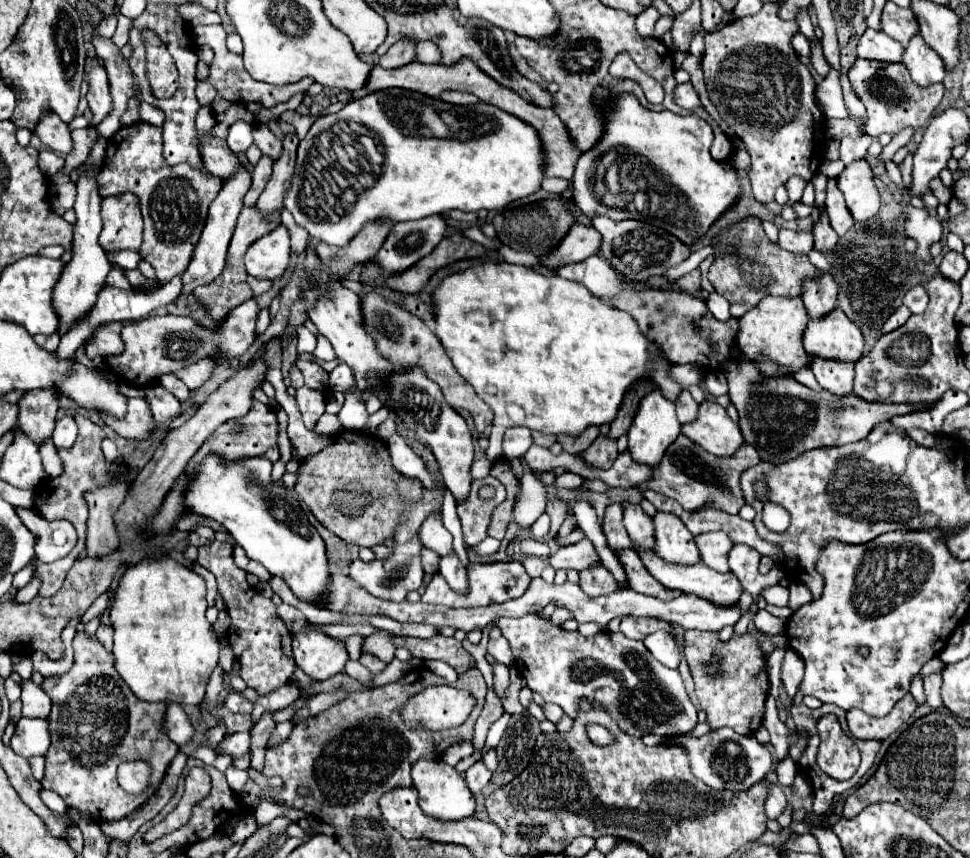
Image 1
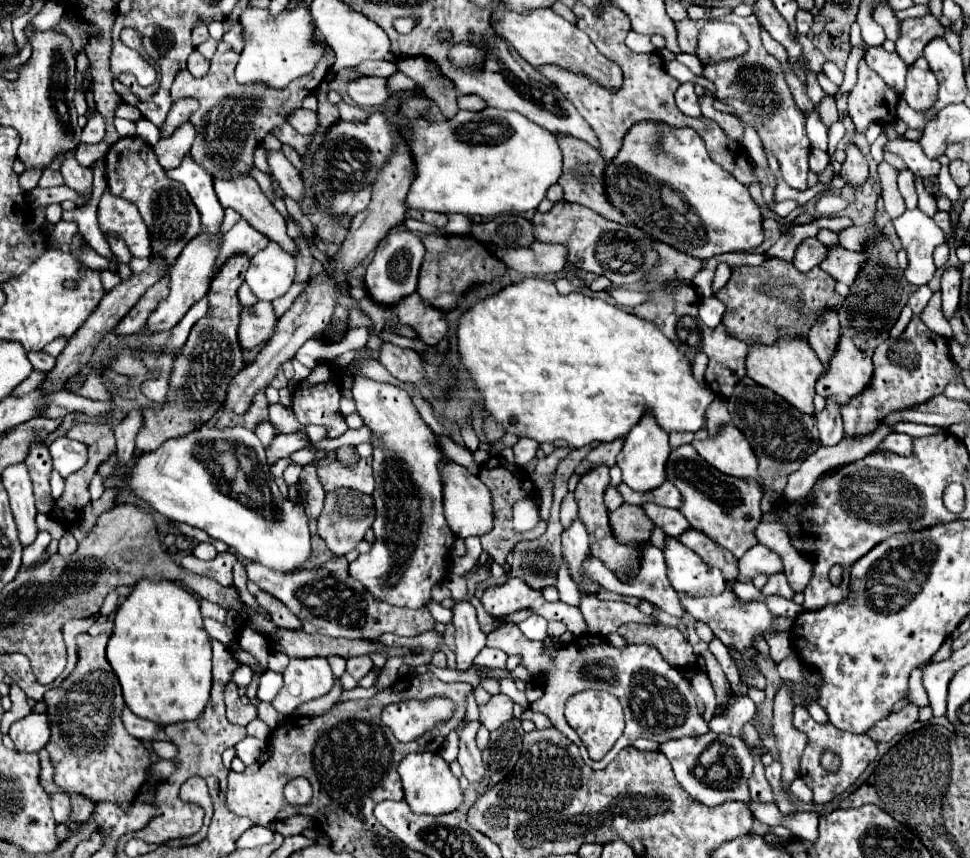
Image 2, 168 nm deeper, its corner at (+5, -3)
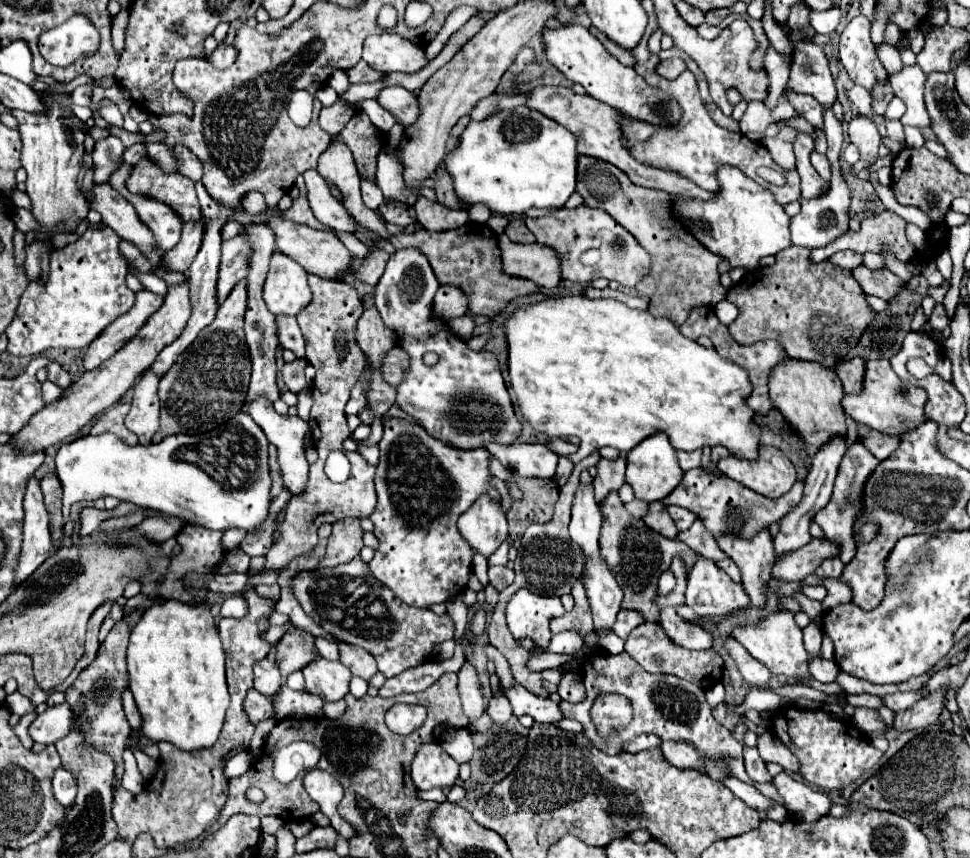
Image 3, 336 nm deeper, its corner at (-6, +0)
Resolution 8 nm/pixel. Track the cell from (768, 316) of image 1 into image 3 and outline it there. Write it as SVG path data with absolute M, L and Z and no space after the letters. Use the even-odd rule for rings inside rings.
M783 359L771 369L769 397L777 409L783 409L785 419L791 423L793 429L799 431L811 453L819 449L819 445L823 445L831 435L847 435L845 413L841 409L843 385L835 369L827 369L815 361Z

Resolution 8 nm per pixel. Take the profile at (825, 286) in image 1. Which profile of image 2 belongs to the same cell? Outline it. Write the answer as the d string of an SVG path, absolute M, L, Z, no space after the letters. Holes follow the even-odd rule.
M824 310L818 322L812 326L808 344L820 358L820 362L828 368L828 360L832 358L832 352L836 352L836 344L840 342L840 324L834 310Z

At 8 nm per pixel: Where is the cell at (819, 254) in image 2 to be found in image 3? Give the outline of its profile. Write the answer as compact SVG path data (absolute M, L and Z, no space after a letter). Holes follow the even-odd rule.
M837 251L835 255L829 257L829 263L837 265L837 267L843 267L843 269L853 269L853 267L863 263L863 257L855 251Z

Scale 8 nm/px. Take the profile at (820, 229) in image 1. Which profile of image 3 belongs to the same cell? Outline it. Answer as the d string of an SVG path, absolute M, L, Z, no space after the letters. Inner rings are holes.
M859 265L851 269L855 281L861 285L861 289L869 295L877 295L881 299L891 299L895 293L903 287L903 279L899 279L895 273L885 269L869 269L865 265Z

